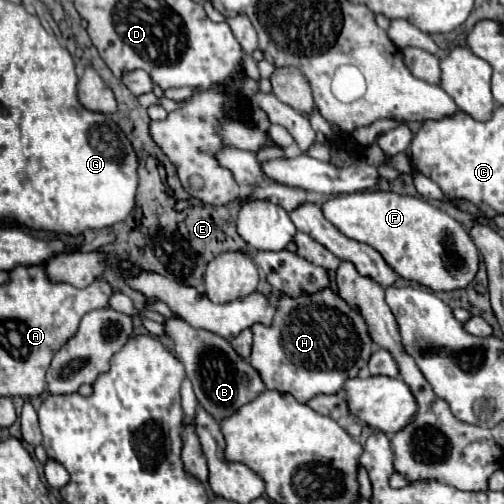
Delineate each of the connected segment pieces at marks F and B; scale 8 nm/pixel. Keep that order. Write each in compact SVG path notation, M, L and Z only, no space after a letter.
M360 191L324 201L322 211L346 237L374 247L400 277L432 291L462 289L478 273L480 253L468 231L426 199L392 191Z
M166 319L164 327L166 335L176 345L178 359L186 367L186 375L194 385L194 393L198 397L200 407L204 407L216 421L228 419L242 405L250 403L252 399L256 399L256 395L266 389L258 371L248 361L238 357L226 339L204 329L194 329L182 319Z

